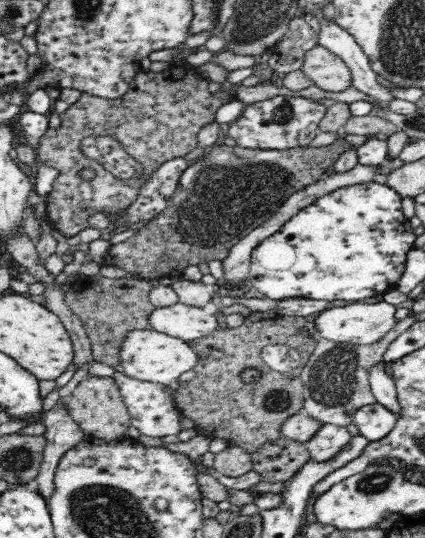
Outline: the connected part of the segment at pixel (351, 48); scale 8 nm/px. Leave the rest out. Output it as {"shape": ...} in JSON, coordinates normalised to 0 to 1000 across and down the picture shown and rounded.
{"shape":[[[769,30],[751,35],[748,80],[807,108],[824,128],[824,158],[835,165],[908,191],[927,182],[911,162],[887,152],[885,136],[835,71],[788,37],[769,35]]]}

